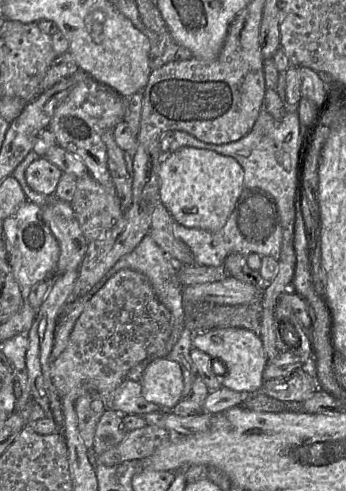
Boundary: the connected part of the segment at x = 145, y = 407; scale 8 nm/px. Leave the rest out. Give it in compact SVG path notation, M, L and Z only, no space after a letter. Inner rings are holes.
M126 379L115 393L112 408L122 415L145 416L160 410L160 407L147 401L139 382Z

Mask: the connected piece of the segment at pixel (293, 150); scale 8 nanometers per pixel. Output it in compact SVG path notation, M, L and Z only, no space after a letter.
M263 102L263 105L262 105L261 110L260 110L259 115L258 115L258 118L255 121L255 123L254 123L252 129L249 131L249 133L247 133L241 139L239 139L239 140L237 140L235 142L227 143L227 144L205 143L205 142L200 141L199 139L197 139L196 137L194 137L193 135L191 135L191 134L189 134L187 132L179 131L179 130L175 130L173 132L174 132L173 133L174 141L170 145L170 151L171 152L173 152L175 150L178 150L178 149L180 149L182 147L195 147L195 148L199 148L199 149L213 150L213 151L215 151L215 152L217 152L219 154L222 154L222 155L225 155L225 156L230 156L230 157L236 159L238 161L238 163L242 166L243 171L244 171L244 187L247 187L247 188L260 188L260 189L265 190L269 194L271 194L272 197L274 198L274 200L276 202L276 205L277 205L277 208L278 208L282 229L288 227L289 225L293 225L293 233L294 233L295 196L296 196L296 194L295 194L295 186L297 186L298 165L299 165L299 162L300 162L300 158L302 156L303 141L304 141L304 135L301 137L300 120L299 120L298 111L291 112L291 113L286 113L282 120L276 120L264 108L264 102Z

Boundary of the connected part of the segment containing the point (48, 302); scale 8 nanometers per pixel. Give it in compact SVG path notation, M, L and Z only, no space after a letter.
M74 270L67 271L56 278L50 292L43 299L43 303L37 311L28 334L29 346L26 354L26 369L30 382L32 401L38 403L43 408L46 416L55 421L58 426L58 432L61 434L64 426L64 411L62 400L52 380L51 366L53 361L51 359L51 353L53 350L54 332L58 317L73 290L77 277L78 270Z

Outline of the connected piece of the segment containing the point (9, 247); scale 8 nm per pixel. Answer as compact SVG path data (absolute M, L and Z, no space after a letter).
M30 201L24 202L14 214L4 220L3 233L7 262L21 289L28 291L55 270L59 258L59 245L44 221L38 205Z

